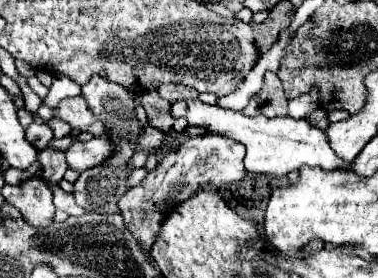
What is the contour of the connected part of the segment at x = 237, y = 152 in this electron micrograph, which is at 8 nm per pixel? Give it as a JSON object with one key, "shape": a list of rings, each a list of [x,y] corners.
{"shape":[[[204,134],[187,139],[173,153],[165,153],[155,171],[149,171],[149,175],[137,187],[131,187],[129,193],[125,193],[125,199],[121,199],[121,215],[125,225],[141,241],[143,251],[149,251],[153,233],[157,233],[157,225],[161,223],[161,213],[155,211],[157,205],[161,205],[161,209],[169,209],[169,205],[189,199],[199,187],[203,187],[203,183],[221,189],[227,183],[243,179],[247,173],[243,162],[245,152],[244,145],[231,138]]]}

